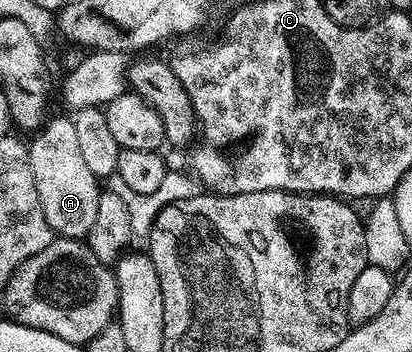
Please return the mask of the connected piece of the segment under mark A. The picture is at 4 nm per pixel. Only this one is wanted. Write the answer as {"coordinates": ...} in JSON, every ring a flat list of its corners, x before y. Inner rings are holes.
{"coordinates":[[67,116,54,117,49,121,50,118,28,141,32,179,36,179,36,195,40,195,40,207,44,207,44,219,48,219,48,227,58,237,82,239,96,219,100,181,84,164,73,120]]}

